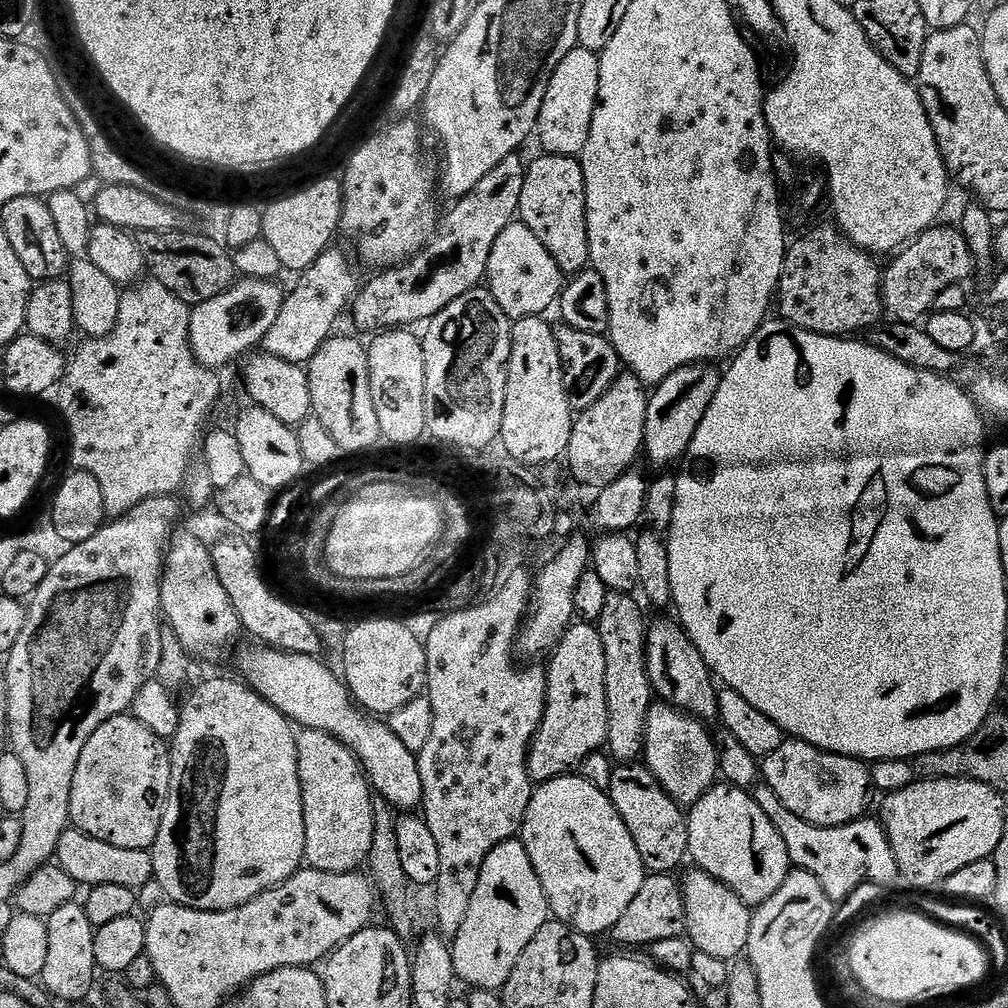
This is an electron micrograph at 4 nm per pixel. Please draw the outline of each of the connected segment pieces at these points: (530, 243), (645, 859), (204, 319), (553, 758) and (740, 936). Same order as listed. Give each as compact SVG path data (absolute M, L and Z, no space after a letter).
M513 222L498 234L498 242L494 242L494 250L490 250L486 288L509 320L515 322L527 316L544 316L547 308L559 301L565 280L565 273L561 272L550 250L523 222Z
M640 762L617 767L612 773L606 793L625 830L632 836L645 869L652 874L675 873L675 868L689 855L685 809L672 800L670 794L666 794L651 770Z
M240 278L224 293L191 309L188 341L200 365L220 370L223 364L251 353L255 344L263 345L264 335L274 326L274 318L278 318L278 310L284 305L286 292L278 285L276 280Z
M573 623L550 659L546 664L546 710L528 747L528 774L537 785L569 775L588 755L601 751L608 743L606 654L598 628L591 623Z
M692 870L682 880L684 905L688 915L687 935L692 935L695 951L705 952L715 959L732 962L736 955L743 953L748 946L748 935L752 925L752 912L749 905L743 904L735 892L720 880L715 880L708 872Z

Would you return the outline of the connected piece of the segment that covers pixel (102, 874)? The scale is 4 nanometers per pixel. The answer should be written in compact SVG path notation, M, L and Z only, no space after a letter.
M69 830L62 834L62 838L58 842L58 850L55 854L55 859L58 861L58 867L75 880L77 885L91 886L97 888L105 884L106 886L126 886L133 890L141 890L149 883L153 883L154 877L152 874L152 854L148 850L122 850L118 846L110 846L106 842L102 842L93 836L87 836L84 832Z

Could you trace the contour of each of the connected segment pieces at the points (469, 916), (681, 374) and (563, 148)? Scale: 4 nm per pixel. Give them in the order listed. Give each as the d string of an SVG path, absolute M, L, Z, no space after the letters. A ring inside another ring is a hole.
M513 838L494 846L490 854L486 854L486 862L482 862L482 874L478 878L478 886L474 886L474 894L470 898L470 910L466 910L466 918L451 941L452 961L457 977L461 981L472 984L476 990L500 990L510 978L518 958L522 958L522 950L530 946L534 934L549 923L550 909L548 899L542 890L542 882L530 862L530 854L524 849L519 839Z
M711 363L687 364L674 374L670 374L661 384L651 389L646 410L646 430L644 431L643 451L656 464L672 464L684 459L690 442L698 430L698 422L710 410L710 402L714 402L714 394L718 394L718 386L722 375L721 369Z
M577 46L570 50L570 54L566 54L566 58L562 58L562 62L558 62L550 78L550 86L546 86L546 98L542 102L540 117L536 119L534 136L535 139L540 139L540 144L544 147L541 149L545 153L579 157L590 134L599 81L600 58L595 52Z

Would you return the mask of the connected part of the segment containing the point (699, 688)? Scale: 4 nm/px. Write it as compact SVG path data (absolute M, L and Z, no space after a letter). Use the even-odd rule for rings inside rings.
M673 619L652 622L647 629L647 670L653 693L665 703L687 711L697 719L715 719L719 713L718 690L711 669L684 629Z

